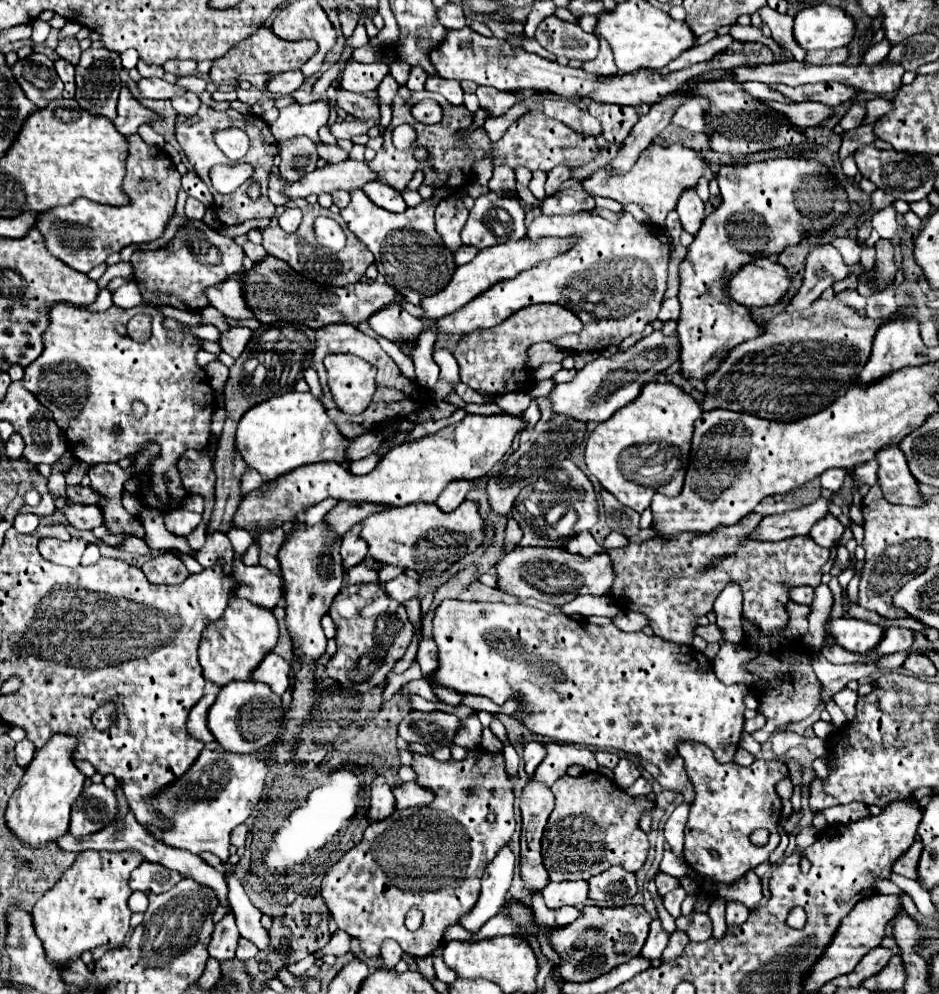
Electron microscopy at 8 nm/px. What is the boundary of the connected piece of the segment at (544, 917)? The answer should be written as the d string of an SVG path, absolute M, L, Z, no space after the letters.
M542 893L532 895L532 911L536 917L536 925L544 929L560 929L564 925L570 925L578 919L580 911L576 907L560 907L560 909L548 909L544 905Z

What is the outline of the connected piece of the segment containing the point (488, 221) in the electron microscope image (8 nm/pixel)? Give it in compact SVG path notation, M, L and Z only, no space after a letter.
M492 193L480 195L470 209L470 217L462 229L462 243L472 245L476 249L488 249L490 245L500 245L508 239L522 239L526 235L524 227L524 209L518 197L510 197L508 193Z

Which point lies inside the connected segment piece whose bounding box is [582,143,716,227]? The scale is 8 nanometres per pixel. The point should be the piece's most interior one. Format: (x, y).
(662, 174)

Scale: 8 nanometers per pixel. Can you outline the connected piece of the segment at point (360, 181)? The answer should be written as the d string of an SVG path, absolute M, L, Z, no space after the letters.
M342 161L342 163L328 163L314 173L306 174L296 183L286 185L286 195L292 199L306 198L310 193L332 193L336 189L356 191L362 189L364 183L376 181L376 173L368 167L366 161Z

